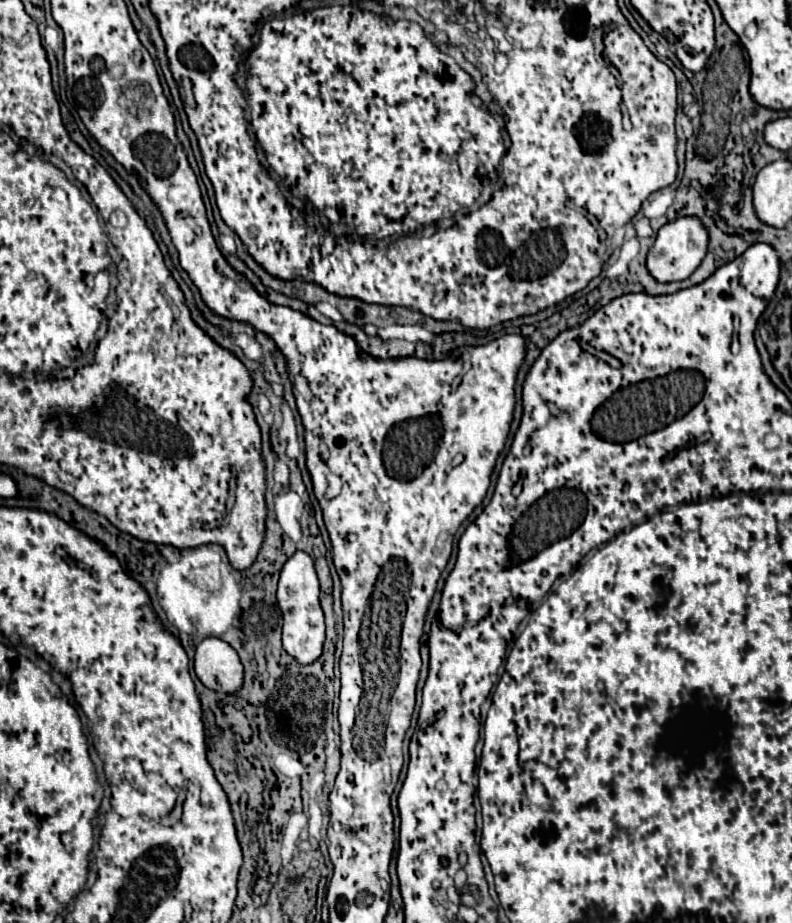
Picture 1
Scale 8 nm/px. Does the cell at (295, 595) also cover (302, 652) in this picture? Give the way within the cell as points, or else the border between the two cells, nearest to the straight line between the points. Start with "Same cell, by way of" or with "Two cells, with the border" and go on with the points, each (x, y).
Same cell, by way of (297, 638)

